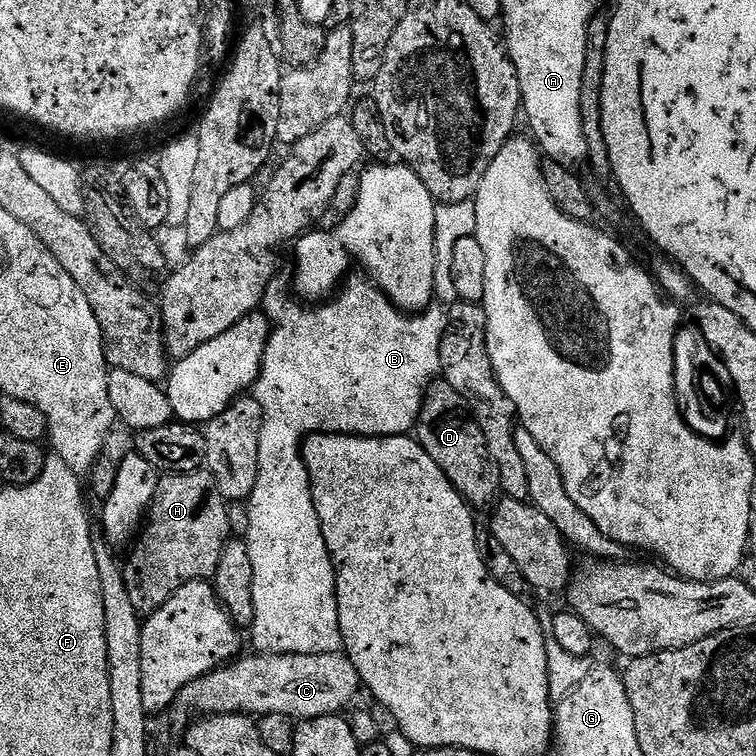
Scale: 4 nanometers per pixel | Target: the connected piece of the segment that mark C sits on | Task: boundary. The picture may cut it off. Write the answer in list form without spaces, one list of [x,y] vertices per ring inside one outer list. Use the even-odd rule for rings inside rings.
[[[340,652],[334,654],[263,654],[241,655],[239,658],[207,672],[180,691],[178,708],[197,712],[197,717],[221,716],[242,712],[259,718],[266,714],[286,714],[293,721],[313,720],[319,716],[335,716],[362,692],[358,670]]]

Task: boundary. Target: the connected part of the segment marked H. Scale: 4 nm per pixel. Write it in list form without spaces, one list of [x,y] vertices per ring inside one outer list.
[[[207,470],[159,477],[148,515],[131,545],[128,564],[126,560],[123,565],[130,602],[141,614],[161,608],[186,582],[215,577],[222,550],[230,539],[229,505]]]

